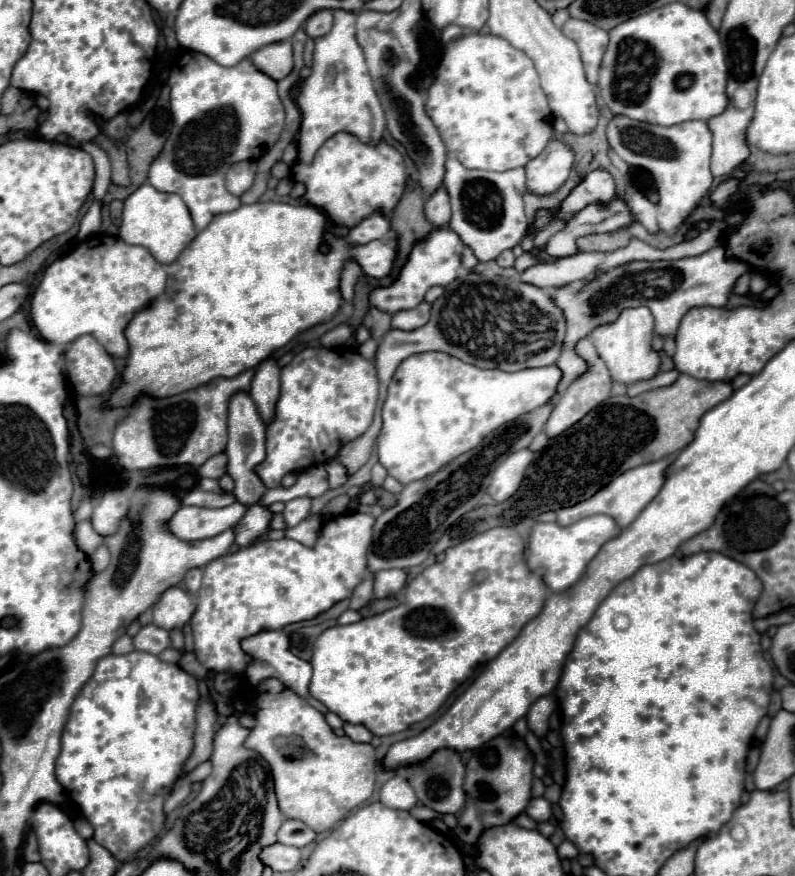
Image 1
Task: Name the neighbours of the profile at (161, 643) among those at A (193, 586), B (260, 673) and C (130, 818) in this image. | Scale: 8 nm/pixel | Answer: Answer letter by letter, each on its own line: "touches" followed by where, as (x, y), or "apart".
A: apart
B: apart
C: touches (146, 652)

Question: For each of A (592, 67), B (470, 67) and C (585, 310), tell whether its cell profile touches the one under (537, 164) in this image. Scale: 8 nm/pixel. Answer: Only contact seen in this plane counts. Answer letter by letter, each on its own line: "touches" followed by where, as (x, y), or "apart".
A: apart
B: touches (540, 153)
C: apart

